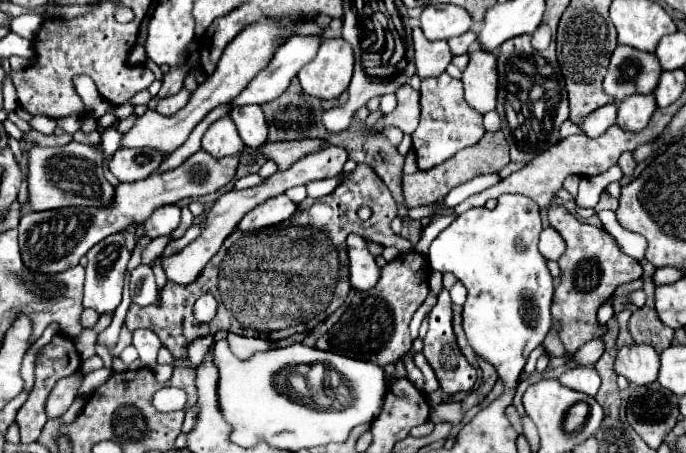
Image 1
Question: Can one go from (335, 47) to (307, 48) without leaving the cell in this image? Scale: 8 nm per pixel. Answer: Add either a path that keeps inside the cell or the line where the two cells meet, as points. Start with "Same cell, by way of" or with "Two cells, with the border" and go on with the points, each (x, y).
Two cells, with the border (297, 77), (299, 70), (315, 58), (326, 35)

